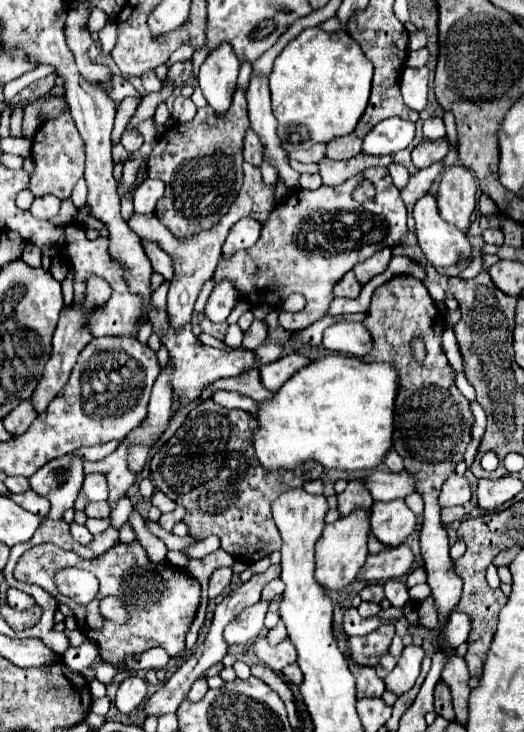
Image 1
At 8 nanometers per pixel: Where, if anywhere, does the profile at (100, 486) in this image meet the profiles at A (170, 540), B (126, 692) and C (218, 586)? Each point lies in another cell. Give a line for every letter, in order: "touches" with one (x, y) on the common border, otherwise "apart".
A: apart
B: apart
C: apart

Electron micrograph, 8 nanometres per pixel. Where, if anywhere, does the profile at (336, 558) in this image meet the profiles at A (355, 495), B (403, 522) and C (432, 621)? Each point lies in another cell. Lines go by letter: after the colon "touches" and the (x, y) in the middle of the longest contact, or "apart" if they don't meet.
A: touches (356, 508)
B: touches (369, 521)
C: apart

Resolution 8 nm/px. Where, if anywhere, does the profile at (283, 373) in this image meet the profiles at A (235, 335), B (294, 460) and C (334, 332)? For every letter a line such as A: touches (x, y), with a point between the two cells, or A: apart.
A: apart
B: touches (292, 374)
C: apart

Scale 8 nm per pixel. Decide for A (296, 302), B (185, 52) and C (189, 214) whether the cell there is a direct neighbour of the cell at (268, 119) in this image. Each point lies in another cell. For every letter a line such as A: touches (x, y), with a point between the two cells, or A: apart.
A: apart
B: apart
C: touches (247, 109)

